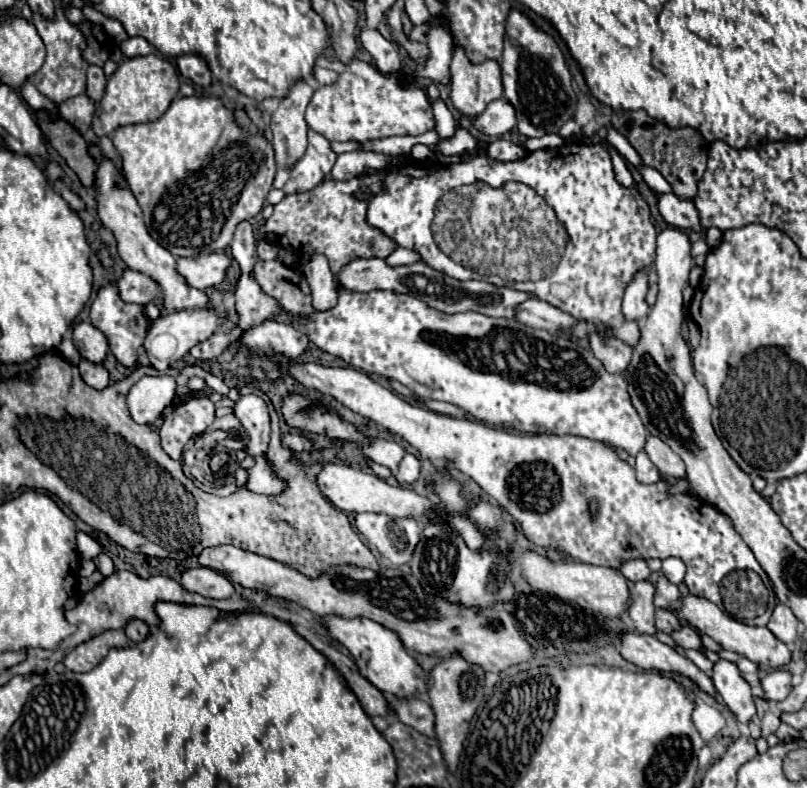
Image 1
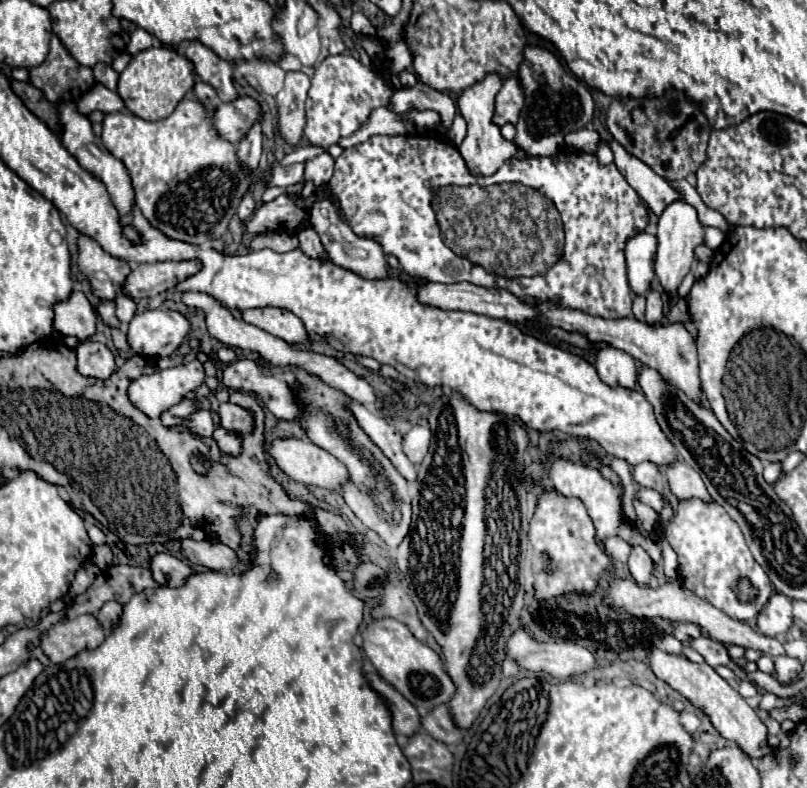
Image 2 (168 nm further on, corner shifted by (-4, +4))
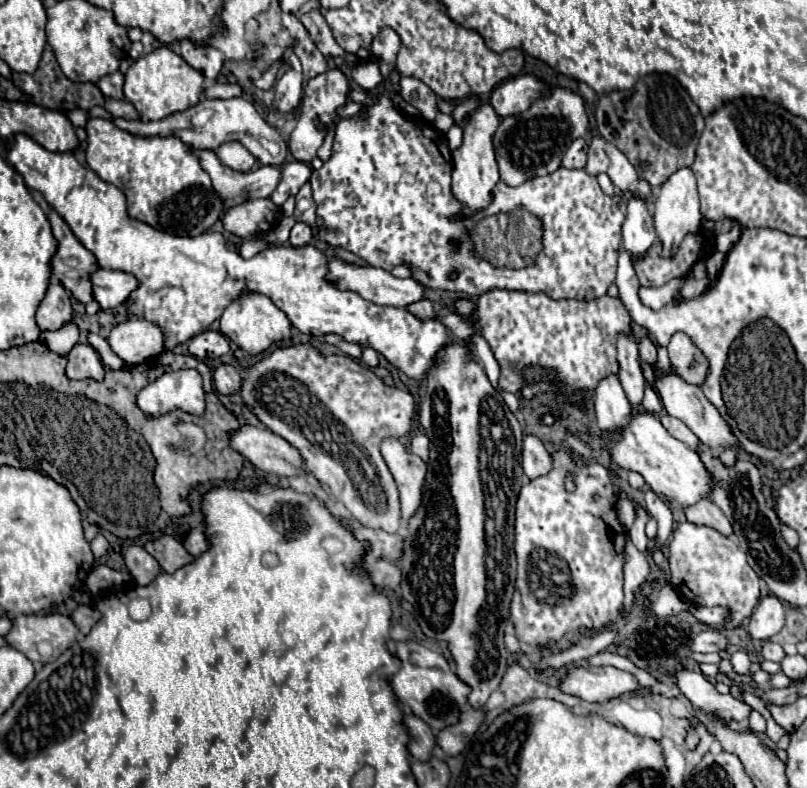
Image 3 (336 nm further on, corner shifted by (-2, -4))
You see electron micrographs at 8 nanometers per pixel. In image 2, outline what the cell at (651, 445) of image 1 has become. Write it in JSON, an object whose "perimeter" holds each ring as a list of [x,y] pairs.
{"perimeter":[[[677,461],[677,465],[669,465],[669,469],[663,469],[669,481],[669,487],[673,491],[673,495],[679,501],[687,501],[687,499],[701,499],[705,503],[711,503],[711,495],[707,493],[707,487],[703,483],[703,479],[699,477],[699,473],[695,469],[691,469],[685,461]]]}

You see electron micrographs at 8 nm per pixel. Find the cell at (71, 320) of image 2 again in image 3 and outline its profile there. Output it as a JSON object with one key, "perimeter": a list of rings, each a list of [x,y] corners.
{"perimeter":[[[51,277],[45,299],[37,309],[37,325],[41,331],[57,331],[65,323],[73,321],[73,305],[67,289],[59,285],[59,279]]]}

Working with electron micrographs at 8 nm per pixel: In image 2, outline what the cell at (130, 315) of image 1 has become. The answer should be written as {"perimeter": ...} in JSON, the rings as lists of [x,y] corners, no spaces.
{"perimeter":[[[103,301],[97,311],[99,311],[101,319],[103,319],[109,327],[117,327],[117,325],[119,325],[119,321],[117,321],[117,317],[115,317],[115,305],[113,305],[111,301]]]}

